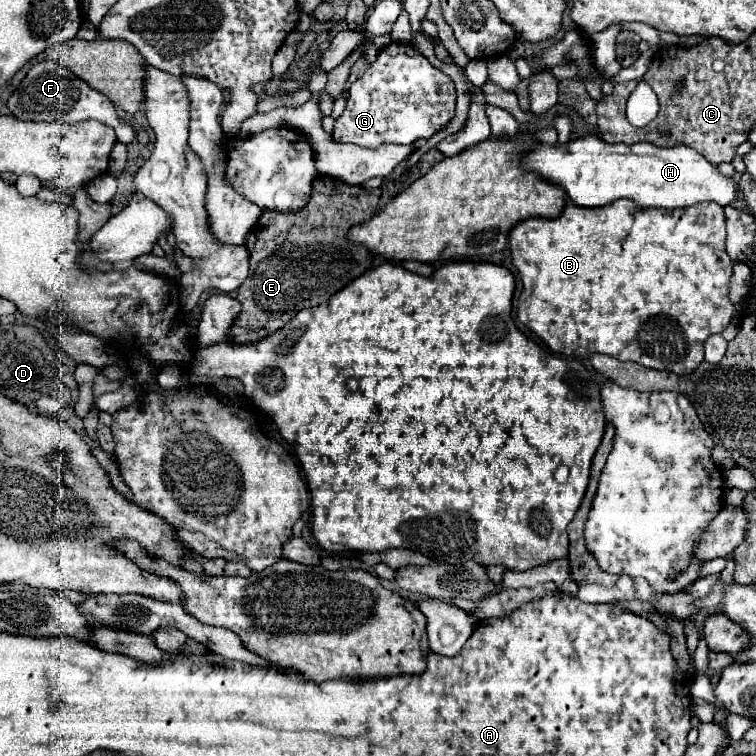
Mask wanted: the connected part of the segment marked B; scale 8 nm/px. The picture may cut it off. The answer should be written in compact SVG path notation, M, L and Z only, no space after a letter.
M568 201L562 209L562 213L554 219L544 217L530 217L520 223L516 223L508 233L508 245L512 253L512 263L520 273L522 279L522 293L518 299L518 321L526 325L530 331L534 331L552 351L574 357L574 349L586 347L588 353L606 353L610 357L616 357L620 361L634 361L650 369L662 369L672 371L678 375L692 373L704 359L702 347L704 339L712 333L722 333L724 327L730 323L734 315L734 305L728 299L728 281L732 275L732 259L728 257L724 243L712 243L712 241L724 241L726 239L726 219L724 209L718 203L700 203L692 205L680 211L640 211L638 207L632 207L632 203L610 203L608 207L584 208L576 207L572 201Z

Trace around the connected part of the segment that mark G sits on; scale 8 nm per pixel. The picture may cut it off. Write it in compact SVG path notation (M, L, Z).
M390 43L388 47L380 49L370 69L348 89L346 107L344 113L334 123L332 137L336 143L354 143L360 147L414 143L418 139L428 139L434 133L438 133L454 117L454 105L456 105L456 89L446 73L436 69L414 45Z

